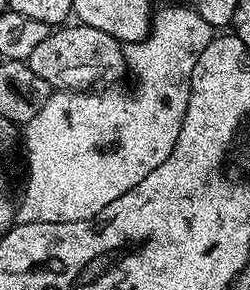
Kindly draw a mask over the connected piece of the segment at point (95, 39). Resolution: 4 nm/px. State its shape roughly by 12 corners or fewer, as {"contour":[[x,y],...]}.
{"contour":[[63,24],[27,65],[56,91],[110,87],[129,67],[101,28]]}

